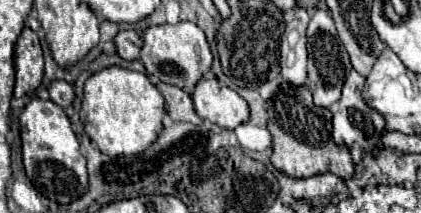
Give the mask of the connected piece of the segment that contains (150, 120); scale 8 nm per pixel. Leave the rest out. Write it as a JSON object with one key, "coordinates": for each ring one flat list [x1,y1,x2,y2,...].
{"coordinates":[[109,66,101,72,95,72,87,82,85,82,85,96,83,96,83,106,81,106,81,122,85,126,87,136,91,142,107,156,133,156,145,152,159,136,163,130,163,114,165,114,165,100,161,92,151,84,151,80,133,70,125,70,119,66]]}

